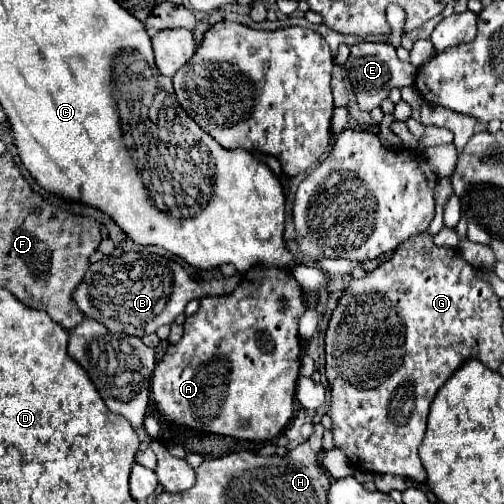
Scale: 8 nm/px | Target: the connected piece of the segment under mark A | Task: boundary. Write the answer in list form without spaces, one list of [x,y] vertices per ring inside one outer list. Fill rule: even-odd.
[[[254,266],[250,270],[246,270],[242,282],[238,284],[238,288],[230,294],[230,296],[204,296],[200,298],[200,308],[194,316],[186,318],[184,322],[184,336],[178,344],[168,346],[164,358],[156,364],[156,370],[152,374],[152,386],[150,392],[156,400],[158,410],[162,412],[166,424],[178,424],[178,426],[186,426],[186,428],[194,428],[194,430],[202,430],[202,432],[212,432],[212,434],[222,434],[222,436],[232,436],[238,440],[272,440],[276,438],[286,424],[290,422],[292,414],[294,414],[294,394],[296,394],[296,382],[300,376],[300,338],[298,338],[298,320],[300,316],[306,312],[304,306],[304,294],[302,294],[302,286],[296,282],[294,274],[290,270],[282,270],[278,266]],[[280,296],[294,296],[294,300],[288,302],[288,306],[284,308],[280,304]]]

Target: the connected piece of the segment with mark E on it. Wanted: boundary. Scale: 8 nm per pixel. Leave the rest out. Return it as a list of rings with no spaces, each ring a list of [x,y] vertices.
[[[358,42],[350,48],[350,56],[344,64],[348,78],[352,82],[352,88],[356,92],[356,100],[360,110],[372,110],[380,106],[384,98],[388,98],[388,92],[392,88],[402,88],[402,86],[412,86],[414,84],[414,74],[416,68],[412,64],[400,62],[396,56],[396,48],[392,44],[384,42]]]

